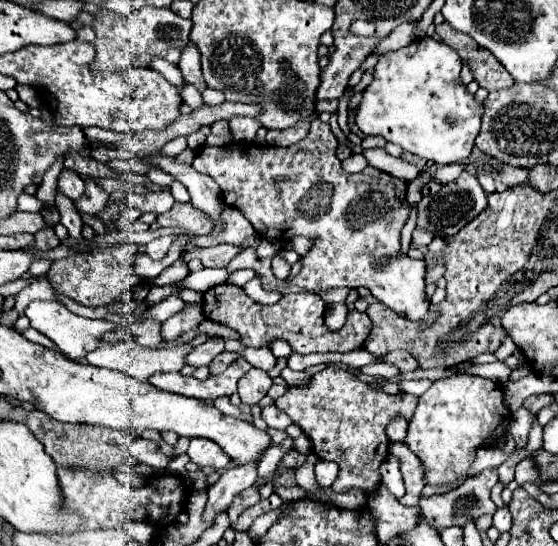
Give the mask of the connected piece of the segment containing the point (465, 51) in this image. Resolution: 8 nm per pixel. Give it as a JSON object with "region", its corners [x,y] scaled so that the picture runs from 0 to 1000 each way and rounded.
{"region":[[[799,40],[781,48],[781,62],[792,70],[792,77],[810,84],[824,99],[828,114],[842,117],[849,147],[864,161],[896,165],[896,161],[914,161],[921,154],[921,143],[900,125],[900,117],[892,117],[892,110],[885,110],[885,103],[878,103],[871,88],[857,88],[857,81],[842,73],[842,66],[806,51],[806,44]]]}

